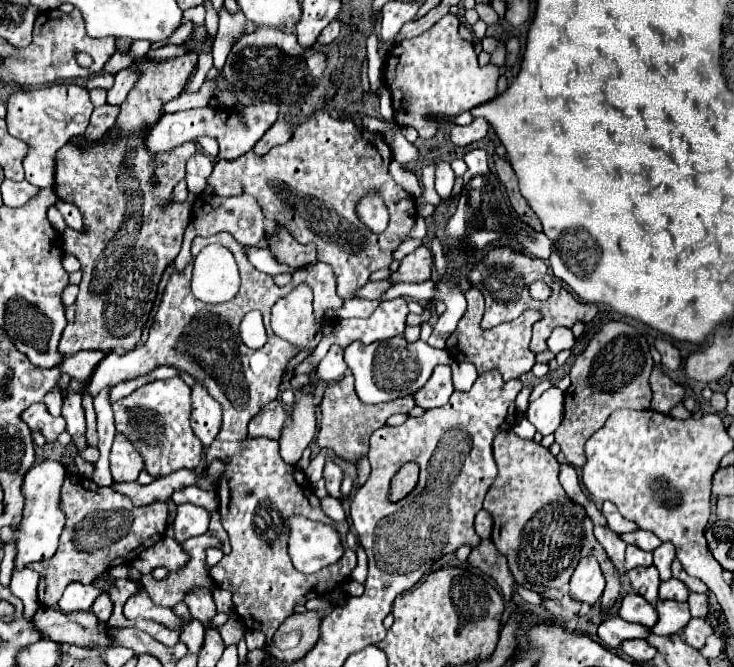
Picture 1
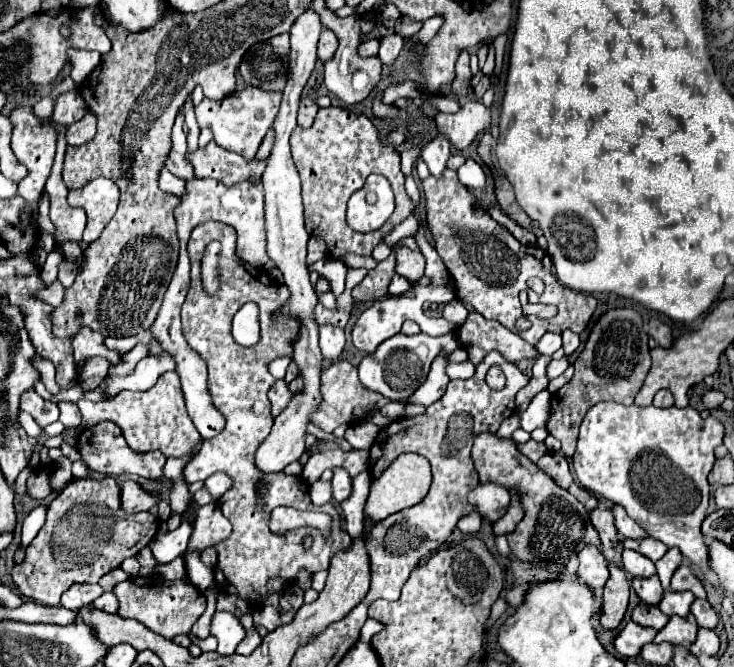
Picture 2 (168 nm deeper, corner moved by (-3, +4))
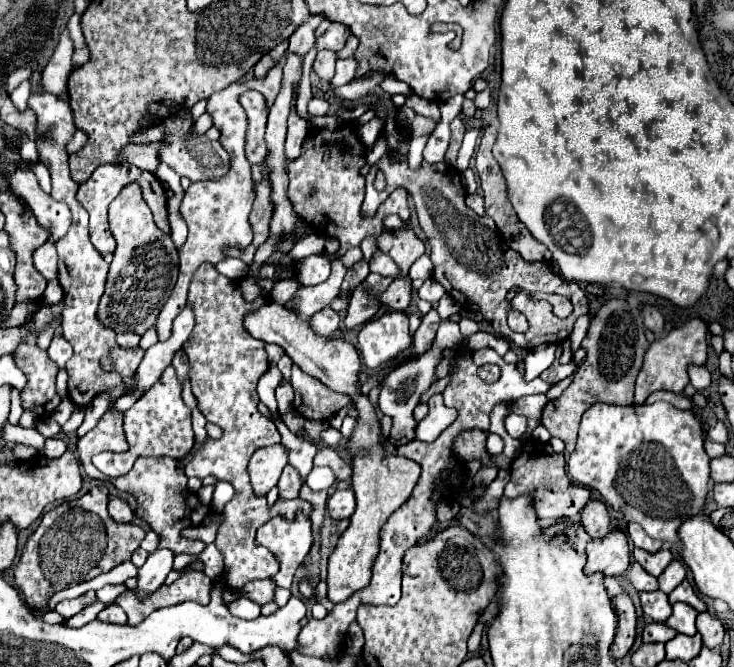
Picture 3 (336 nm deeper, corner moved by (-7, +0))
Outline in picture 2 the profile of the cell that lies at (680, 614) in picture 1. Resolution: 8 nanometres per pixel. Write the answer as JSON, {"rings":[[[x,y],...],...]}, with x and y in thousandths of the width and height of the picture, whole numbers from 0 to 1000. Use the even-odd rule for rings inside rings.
{"rings":[[[939,919],[936,925],[925,925],[925,922],[917,922],[911,925],[911,934],[892,952],[892,964],[901,964],[901,961],[911,961],[917,967],[922,964],[944,964],[950,955],[950,934],[947,934],[947,925]]]}

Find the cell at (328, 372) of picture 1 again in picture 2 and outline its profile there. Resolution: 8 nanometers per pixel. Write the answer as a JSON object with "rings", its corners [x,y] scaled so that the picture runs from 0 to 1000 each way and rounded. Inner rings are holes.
{"rings":[[[437,487],[435,490],[435,517],[437,517],[437,529],[446,541],[459,541],[467,529],[467,520],[470,520],[467,493]]]}

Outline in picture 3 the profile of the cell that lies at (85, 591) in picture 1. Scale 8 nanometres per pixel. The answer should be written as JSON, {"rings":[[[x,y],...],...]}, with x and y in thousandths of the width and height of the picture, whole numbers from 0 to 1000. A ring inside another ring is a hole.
{"rings":[[[119,886],[119,889],[113,889],[110,895],[102,895],[102,898],[89,898],[89,901],[83,901],[80,907],[78,907],[78,919],[83,919],[86,925],[99,925],[99,922],[105,922],[113,910],[119,910],[121,904],[127,904],[127,901],[132,901],[132,895],[129,895],[129,886]]]}

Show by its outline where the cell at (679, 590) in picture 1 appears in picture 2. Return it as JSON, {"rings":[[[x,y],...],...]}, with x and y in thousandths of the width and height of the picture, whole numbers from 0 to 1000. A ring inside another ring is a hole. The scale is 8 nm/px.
{"rings":[[[906,886],[903,898],[898,901],[898,913],[906,922],[928,922],[933,925],[939,919],[939,907],[944,904],[941,886]]]}

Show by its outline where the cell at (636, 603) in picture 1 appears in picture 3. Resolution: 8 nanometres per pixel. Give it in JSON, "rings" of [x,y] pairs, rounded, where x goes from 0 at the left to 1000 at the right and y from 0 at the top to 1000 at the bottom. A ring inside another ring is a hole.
{"rings":[[[884,934],[876,943],[876,964],[909,964],[922,952],[920,943],[911,943],[906,934]]]}

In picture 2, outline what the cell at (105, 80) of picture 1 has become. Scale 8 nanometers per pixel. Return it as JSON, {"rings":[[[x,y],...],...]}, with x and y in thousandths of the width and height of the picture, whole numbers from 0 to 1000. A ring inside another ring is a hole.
{"rings":[[[99,76],[97,79],[97,118],[102,121],[102,127],[110,127],[135,94],[138,94],[138,82],[132,76]]]}

